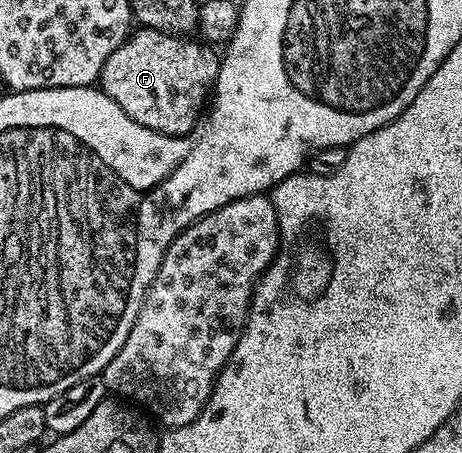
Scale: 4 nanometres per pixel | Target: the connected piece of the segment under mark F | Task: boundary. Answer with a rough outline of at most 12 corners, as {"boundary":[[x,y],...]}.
{"boundary":[[136,28],[98,84],[141,127],[185,137],[219,77],[207,43]]}

